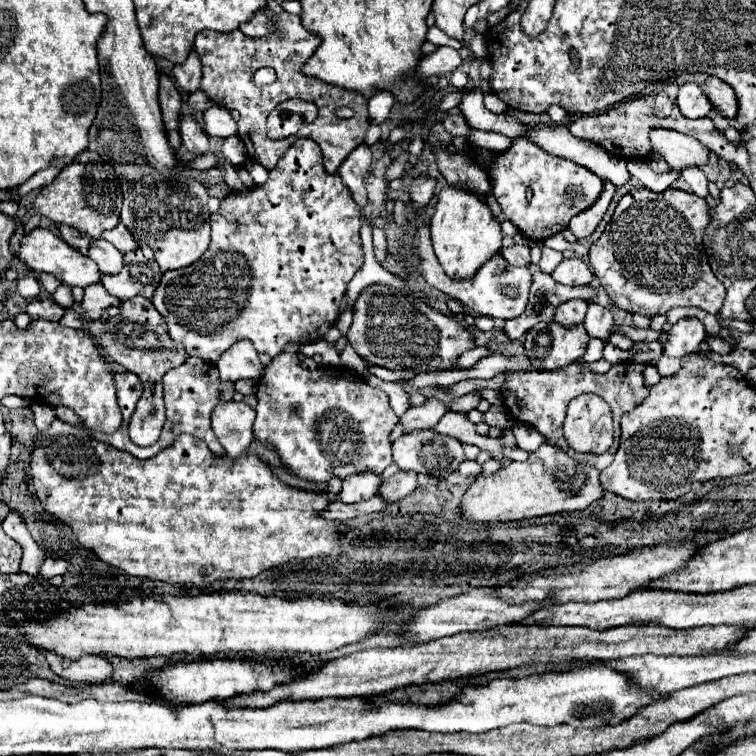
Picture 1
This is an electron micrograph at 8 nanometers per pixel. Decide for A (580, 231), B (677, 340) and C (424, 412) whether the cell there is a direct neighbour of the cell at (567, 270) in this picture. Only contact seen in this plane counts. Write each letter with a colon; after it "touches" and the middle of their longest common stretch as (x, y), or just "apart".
A: apart
B: apart
C: apart

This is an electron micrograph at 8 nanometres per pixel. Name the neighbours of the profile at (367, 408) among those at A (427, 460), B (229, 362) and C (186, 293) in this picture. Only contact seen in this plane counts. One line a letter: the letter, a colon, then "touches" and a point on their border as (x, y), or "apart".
A: touches (392, 452)
B: touches (262, 375)
C: touches (285, 348)

